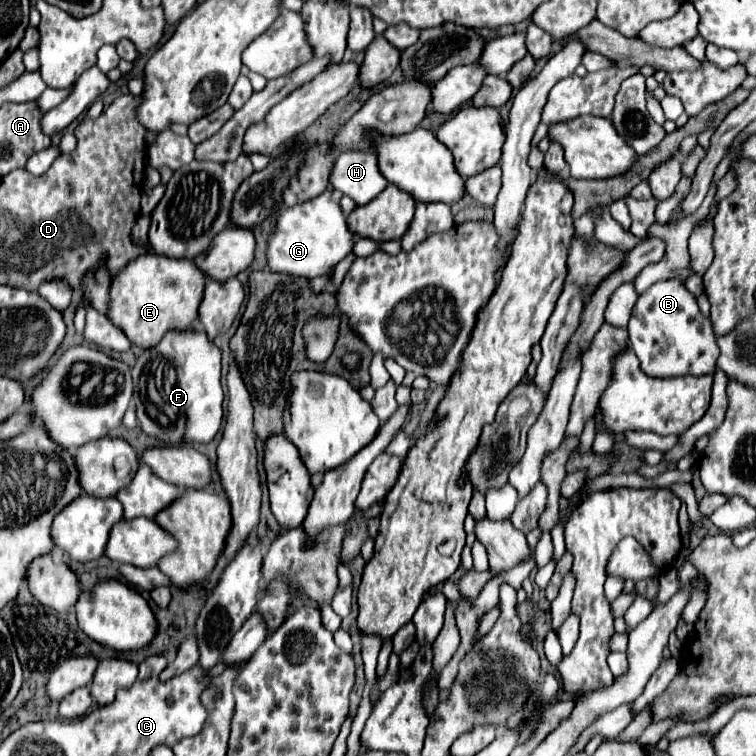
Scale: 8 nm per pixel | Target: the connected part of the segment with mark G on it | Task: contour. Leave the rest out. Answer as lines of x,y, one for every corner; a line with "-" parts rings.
329,188
317,198
281,210
265,248
267,268
271,272
317,278
327,274
333,266
337,266
337,262
341,262
351,252
355,234
349,232
349,228
345,226
345,216
339,208
339,202
335,202
331,194
333,190

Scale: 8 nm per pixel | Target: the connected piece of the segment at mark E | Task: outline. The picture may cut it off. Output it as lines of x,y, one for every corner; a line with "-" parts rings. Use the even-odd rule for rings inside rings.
145,252
123,266
111,280
107,318
125,332
133,346
151,348
167,330
187,330
191,326
197,318
203,288
205,278
195,270
191,260
173,260
155,252

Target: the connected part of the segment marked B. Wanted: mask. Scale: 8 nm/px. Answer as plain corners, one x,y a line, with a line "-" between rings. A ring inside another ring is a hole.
675,278
661,280
639,296
627,330
631,348
647,376
701,376
713,374
717,368
715,362
719,358
719,346
715,342
711,318
703,316
695,296

